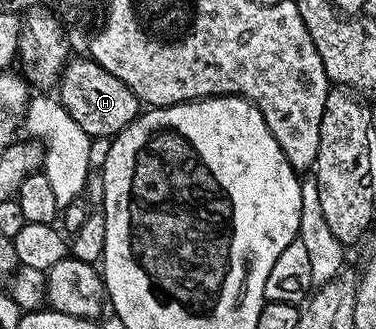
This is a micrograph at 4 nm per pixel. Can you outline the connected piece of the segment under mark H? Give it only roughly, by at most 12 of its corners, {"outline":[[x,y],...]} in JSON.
{"outline":[[89,56],[60,78],[63,107],[89,137],[118,136],[138,96]]}

